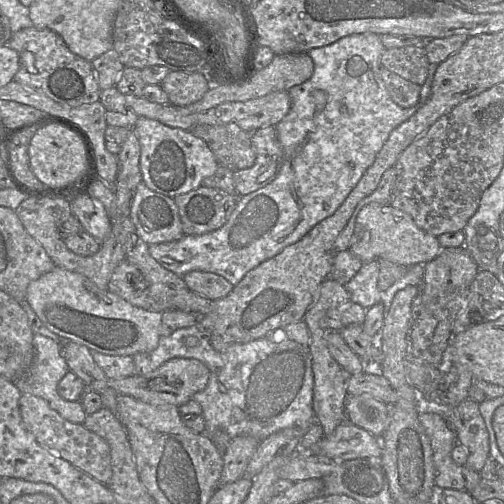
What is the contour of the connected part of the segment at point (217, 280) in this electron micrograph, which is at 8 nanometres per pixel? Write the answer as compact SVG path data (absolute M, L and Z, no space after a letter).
M191 271L182 278L189 290L212 301L226 297L234 288L224 277L210 272Z

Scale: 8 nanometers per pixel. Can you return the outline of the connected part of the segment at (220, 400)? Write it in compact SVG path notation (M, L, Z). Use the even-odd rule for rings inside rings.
M197 324L187 328L177 329L170 336L160 337L157 348L150 353L153 370L173 358L188 358L201 361L210 371L207 386L195 393L191 400L179 407L181 415L203 415L206 434L216 430L224 430L231 439L237 436L252 436L263 441L271 434L284 428L297 426L308 429L316 422L313 409L314 373L312 356L309 346L287 338L283 329L277 329L275 336L267 336L246 343L232 343L224 351L216 350L206 333ZM189 336L199 339L196 346L188 347L185 340Z

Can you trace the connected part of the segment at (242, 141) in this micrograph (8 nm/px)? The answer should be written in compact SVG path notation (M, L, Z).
M234 123L197 125L189 131L206 142L219 165L235 172L255 163L251 135Z

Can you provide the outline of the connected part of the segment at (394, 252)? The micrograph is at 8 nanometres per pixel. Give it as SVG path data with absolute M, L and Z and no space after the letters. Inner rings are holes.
M370 203L358 214L350 250L363 263L384 259L399 265L425 265L442 251L438 237L421 229L415 220L392 204Z

